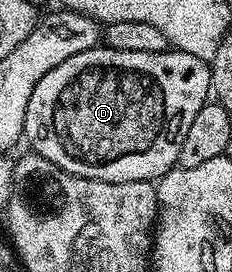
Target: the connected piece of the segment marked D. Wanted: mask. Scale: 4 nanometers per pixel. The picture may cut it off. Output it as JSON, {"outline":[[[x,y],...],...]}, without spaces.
{"outline":[[[98,46],[83,54],[75,54],[75,58],[67,58],[67,62],[59,62],[59,66],[55,66],[55,70],[51,70],[47,74],[43,74],[43,78],[39,78],[35,90],[31,90],[31,102],[27,102],[24,139],[27,144],[29,140],[28,147],[32,151],[47,158],[47,162],[55,162],[55,166],[67,170],[73,176],[82,176],[103,182],[119,182],[120,184],[136,180],[156,182],[167,175],[177,164],[179,146],[183,146],[183,138],[187,135],[187,129],[191,127],[195,114],[199,114],[199,110],[207,103],[210,96],[208,63],[191,54],[176,50],[147,54],[146,52],[124,52],[108,46]]]}

